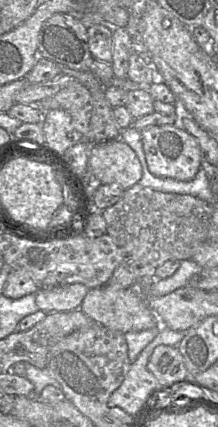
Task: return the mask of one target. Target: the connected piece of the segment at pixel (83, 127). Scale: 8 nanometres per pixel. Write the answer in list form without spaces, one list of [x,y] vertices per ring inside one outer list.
[[[77,80],[35,106],[39,106],[43,113],[53,109],[68,112],[73,127],[83,136],[88,133],[93,109],[92,97],[90,91]]]

